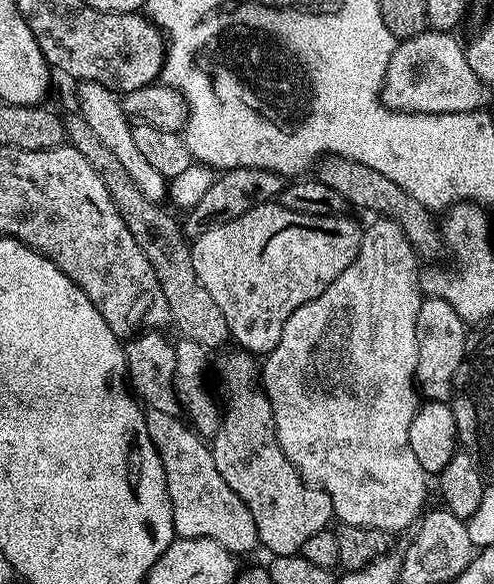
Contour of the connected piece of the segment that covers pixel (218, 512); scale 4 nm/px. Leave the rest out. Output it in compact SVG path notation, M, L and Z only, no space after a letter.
M160 409L146 411L146 424L148 437L152 437L152 445L156 445L156 453L160 453L160 461L164 465L175 536L180 539L208 537L208 541L224 545L224 549L236 557L243 557L253 547L257 548L256 521L252 521L248 505L244 505L244 501L228 489L228 481L220 477L220 469L216 469L214 452L207 440L189 422L172 413L160 413Z

